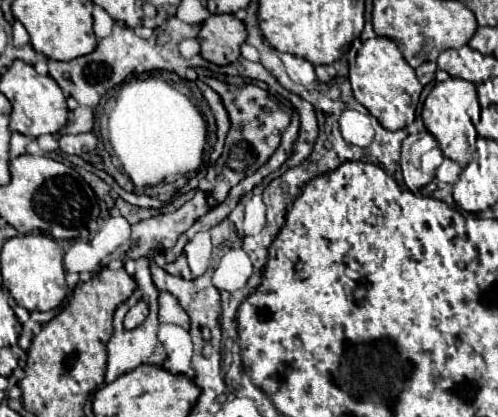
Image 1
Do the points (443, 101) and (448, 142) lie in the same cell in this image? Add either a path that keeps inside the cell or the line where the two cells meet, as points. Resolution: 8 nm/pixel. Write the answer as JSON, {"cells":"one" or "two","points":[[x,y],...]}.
{"cells":"one","points":[[447,128]]}

